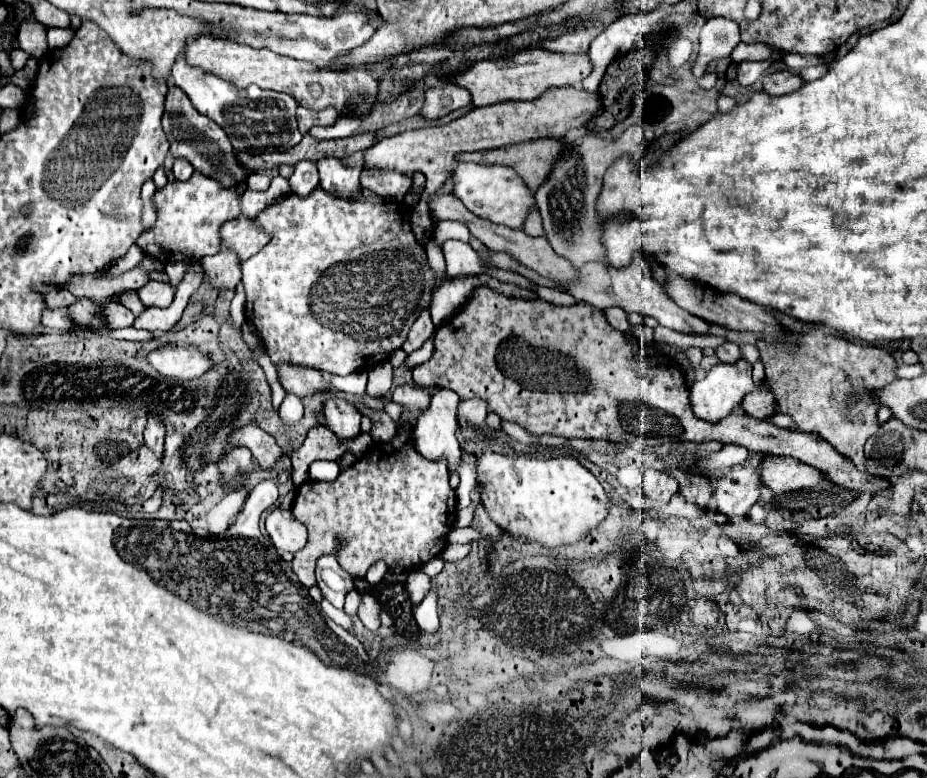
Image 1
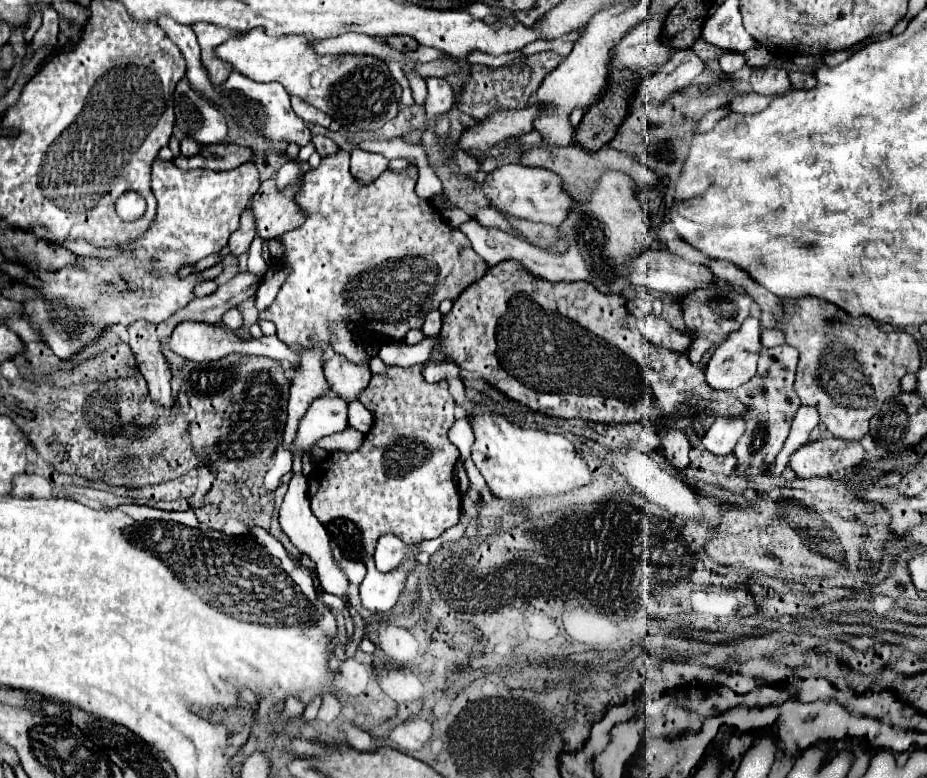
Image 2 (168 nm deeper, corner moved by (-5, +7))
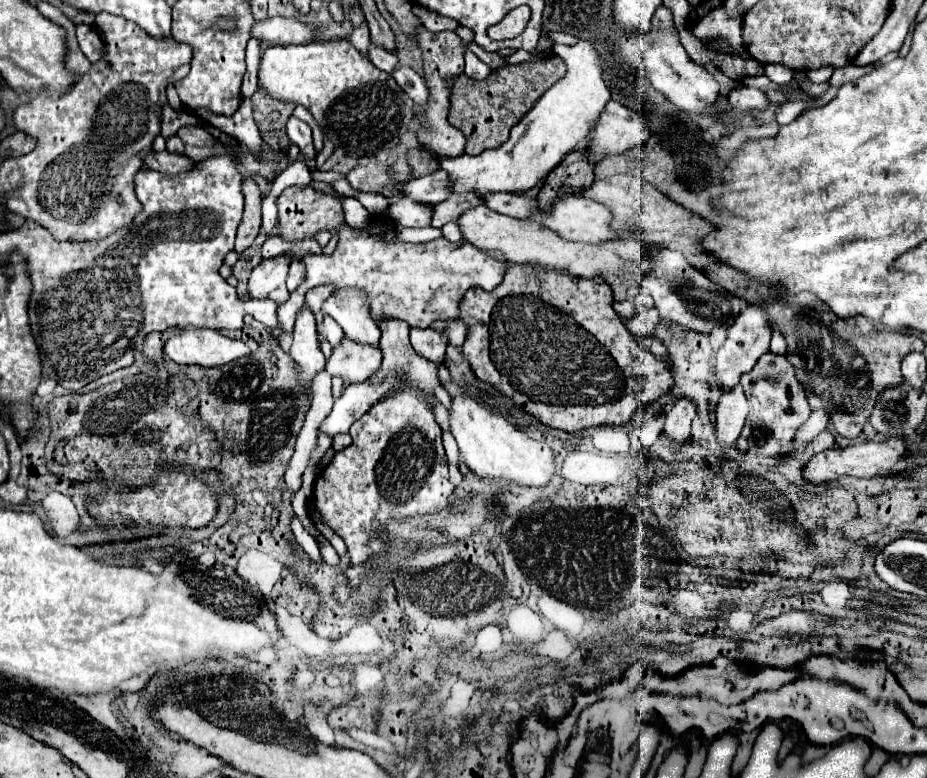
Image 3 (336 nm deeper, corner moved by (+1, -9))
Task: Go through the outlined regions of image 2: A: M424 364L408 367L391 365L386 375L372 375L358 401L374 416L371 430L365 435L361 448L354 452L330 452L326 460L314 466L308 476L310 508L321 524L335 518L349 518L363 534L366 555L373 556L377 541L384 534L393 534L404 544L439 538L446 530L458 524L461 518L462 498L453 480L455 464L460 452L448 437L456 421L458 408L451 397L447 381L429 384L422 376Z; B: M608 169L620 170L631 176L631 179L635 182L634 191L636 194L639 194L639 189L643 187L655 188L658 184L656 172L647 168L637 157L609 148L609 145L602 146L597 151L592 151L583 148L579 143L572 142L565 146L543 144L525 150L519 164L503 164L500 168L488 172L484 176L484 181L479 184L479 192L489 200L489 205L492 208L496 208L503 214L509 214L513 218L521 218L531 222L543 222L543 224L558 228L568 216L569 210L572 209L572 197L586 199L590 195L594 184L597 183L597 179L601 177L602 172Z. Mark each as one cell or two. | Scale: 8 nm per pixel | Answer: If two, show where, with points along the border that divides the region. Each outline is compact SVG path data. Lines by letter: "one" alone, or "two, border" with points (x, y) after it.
A: one
B: two, border (519, 163), (533, 167), (543, 167), (552, 171), (560, 179), (561, 186), (571, 197)

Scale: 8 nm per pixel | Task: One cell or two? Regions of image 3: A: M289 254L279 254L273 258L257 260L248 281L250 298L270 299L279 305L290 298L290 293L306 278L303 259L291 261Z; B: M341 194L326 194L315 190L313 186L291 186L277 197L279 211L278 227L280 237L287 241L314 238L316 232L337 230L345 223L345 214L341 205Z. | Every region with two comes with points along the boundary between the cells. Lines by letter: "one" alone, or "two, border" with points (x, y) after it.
A: two, border (292, 261), (289, 264), (285, 280), (286, 288), (290, 292)
B: one

